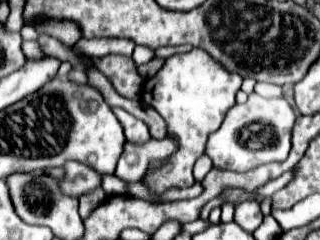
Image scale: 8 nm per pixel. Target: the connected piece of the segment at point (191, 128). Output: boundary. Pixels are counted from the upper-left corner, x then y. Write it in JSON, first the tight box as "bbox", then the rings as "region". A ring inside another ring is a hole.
{"bbox":[143,49,243,193],"region":[[[191,49],[189,53],[169,57],[157,75],[145,81],[143,103],[157,109],[167,123],[169,135],[179,141],[179,149],[167,159],[167,165],[159,171],[147,171],[145,175],[145,181],[155,193],[169,187],[189,187],[195,183],[193,165],[197,157],[203,155],[207,137],[219,129],[225,113],[235,105],[235,95],[241,89],[241,83],[243,77],[239,73],[229,73],[203,49]]]}

